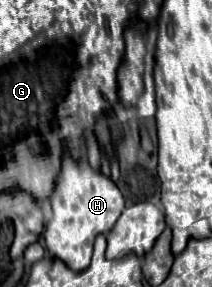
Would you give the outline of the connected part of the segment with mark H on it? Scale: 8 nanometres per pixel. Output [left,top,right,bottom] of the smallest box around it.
[45,149,125,271]

